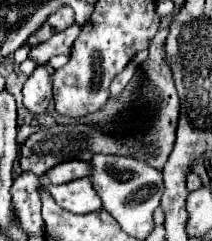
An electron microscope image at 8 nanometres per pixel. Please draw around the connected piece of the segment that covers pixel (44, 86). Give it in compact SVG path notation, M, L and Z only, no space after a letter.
M36 66L32 76L24 84L24 106L30 112L44 112L48 108L48 100L52 96L52 78L46 66Z

